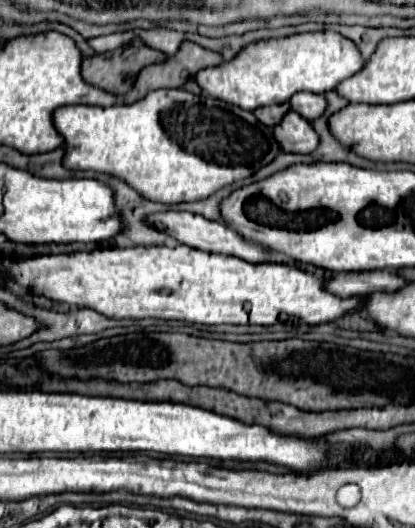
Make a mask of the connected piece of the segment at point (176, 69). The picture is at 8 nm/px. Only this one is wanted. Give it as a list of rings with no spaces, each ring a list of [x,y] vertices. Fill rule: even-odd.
[[[182,43],[180,51],[168,57],[162,65],[148,65],[140,71],[134,89],[124,95],[124,103],[136,103],[156,89],[178,89],[188,79],[194,79],[198,71],[224,63],[224,57],[216,51],[208,51],[196,43]]]

